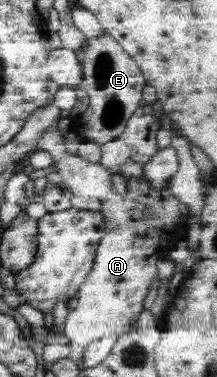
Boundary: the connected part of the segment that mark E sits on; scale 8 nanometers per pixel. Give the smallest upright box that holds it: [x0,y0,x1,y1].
[83,33,146,146]

